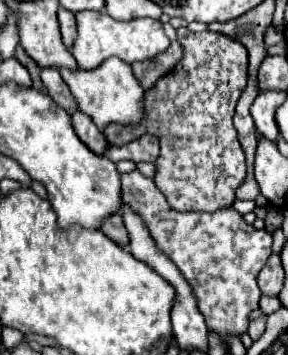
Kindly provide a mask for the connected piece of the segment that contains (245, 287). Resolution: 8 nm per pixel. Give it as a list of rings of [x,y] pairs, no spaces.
[[[138,170],[122,174],[120,194],[122,200],[144,218],[160,250],[180,268],[194,288],[198,308],[208,328],[216,330],[222,338],[230,332],[238,336],[244,334],[248,330],[250,312],[258,308],[260,290],[256,276],[272,254],[272,236],[266,230],[248,226],[234,208],[220,208],[216,212],[176,212],[168,206],[154,180],[142,176]]]

